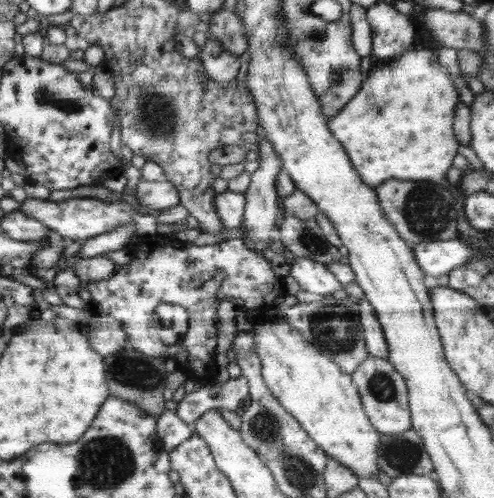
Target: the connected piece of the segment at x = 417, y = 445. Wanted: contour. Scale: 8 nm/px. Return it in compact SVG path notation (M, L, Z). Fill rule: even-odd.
M410 428L400 434L380 433L377 463L392 479L402 474L433 475L433 464L418 433Z

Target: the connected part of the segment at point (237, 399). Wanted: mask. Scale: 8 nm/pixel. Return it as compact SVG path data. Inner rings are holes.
M244 376L230 378L224 384L200 388L192 393L186 393L177 404L175 410L182 422L192 424L200 418L204 412L216 408L226 410L238 410L243 406L243 401L249 395L249 385Z

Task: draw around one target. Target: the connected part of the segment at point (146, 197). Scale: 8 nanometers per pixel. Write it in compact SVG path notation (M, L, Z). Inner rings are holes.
M142 179L133 187L138 203L150 209L164 210L179 204L178 189L174 188L174 184L168 180Z

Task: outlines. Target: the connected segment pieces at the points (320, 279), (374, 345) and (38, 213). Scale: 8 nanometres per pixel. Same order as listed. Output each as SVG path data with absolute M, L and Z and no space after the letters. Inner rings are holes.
M294 257L290 265L289 275L298 282L302 290L324 296L342 289L342 284L324 264L314 262L314 259Z
M364 299L358 300L361 326L364 329L366 349L369 355L387 359L388 346L383 329L377 320L375 309Z
M28 197L21 202L20 212L26 214L48 225L51 229L58 232L60 238L66 241L84 242L86 239L92 239L95 236L113 231L121 227L122 224L137 222L141 227L140 236L150 235L154 222L153 219L136 210L136 206L122 202L106 202L92 197L72 198L61 202L50 201L49 199L38 199Z

